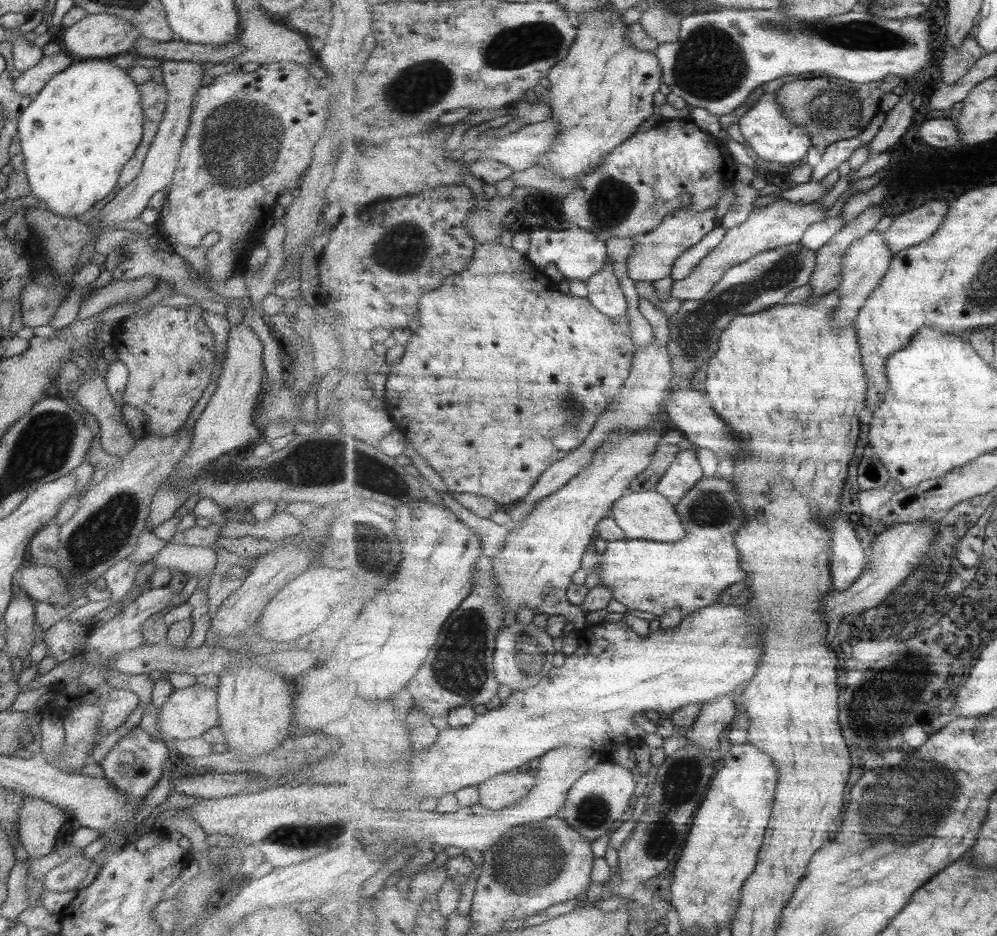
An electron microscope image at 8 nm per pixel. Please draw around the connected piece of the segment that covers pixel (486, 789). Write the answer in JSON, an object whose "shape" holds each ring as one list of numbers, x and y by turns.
{"shape":[[520,770,500,774,481,784,480,804,489,809,504,810,528,796,537,782,537,775]]}

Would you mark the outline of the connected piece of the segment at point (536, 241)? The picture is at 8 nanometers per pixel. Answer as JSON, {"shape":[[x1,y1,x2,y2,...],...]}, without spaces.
{"shape":[[572,228,572,230,536,230,530,234,531,246,527,255,540,268,546,269,546,266,555,264,562,270,565,278,572,282,584,282,588,284,589,280,598,274,608,260,608,244,606,240,596,236,595,232,587,231,582,228]]}

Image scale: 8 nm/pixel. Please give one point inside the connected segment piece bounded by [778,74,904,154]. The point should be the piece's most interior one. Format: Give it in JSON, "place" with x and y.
{"place":[833,109]}

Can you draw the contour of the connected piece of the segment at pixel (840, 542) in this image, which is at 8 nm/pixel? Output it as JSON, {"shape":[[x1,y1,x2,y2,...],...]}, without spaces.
{"shape":[[841,512,829,518,832,543,832,572,834,589,849,589,868,566,869,557,856,528]]}

